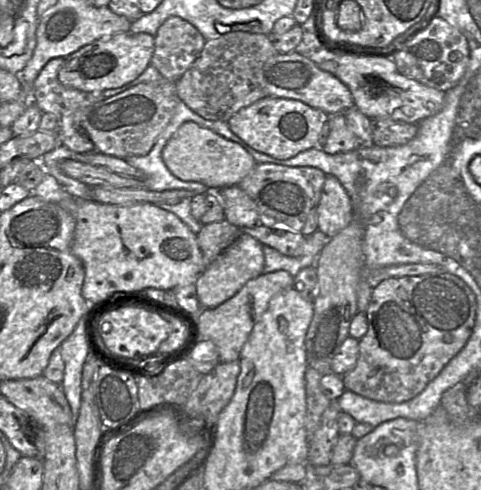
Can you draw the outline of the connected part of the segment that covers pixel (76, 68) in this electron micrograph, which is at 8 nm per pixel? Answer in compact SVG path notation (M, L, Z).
M117 33L87 44L64 58L59 81L68 88L84 92L103 92L119 88L136 79L150 64L155 37L148 33Z

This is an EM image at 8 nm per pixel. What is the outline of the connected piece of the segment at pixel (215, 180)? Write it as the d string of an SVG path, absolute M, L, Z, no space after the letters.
M184 122L162 150L167 169L182 181L203 184L209 191L237 186L257 162L241 145L195 122Z

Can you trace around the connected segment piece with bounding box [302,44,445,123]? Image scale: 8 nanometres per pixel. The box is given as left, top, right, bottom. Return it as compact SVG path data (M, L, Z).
M322 46L317 50L304 51L320 69L331 73L350 90L354 107L369 118L388 118L407 123L419 123L438 113L444 106L445 91L426 86L402 75L393 61Z

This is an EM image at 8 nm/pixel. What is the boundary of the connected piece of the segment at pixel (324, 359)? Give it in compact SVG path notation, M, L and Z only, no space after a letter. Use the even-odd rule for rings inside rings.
M354 217L344 229L329 237L314 265L317 272L316 295L313 301L313 316L305 335L305 350L308 367L317 370L322 376L331 372L334 356L343 341L350 336L350 323L358 313L357 286L362 279L375 286L392 277L420 276L447 271L441 265L432 263L409 263L368 269L363 253L363 240L364 227Z

